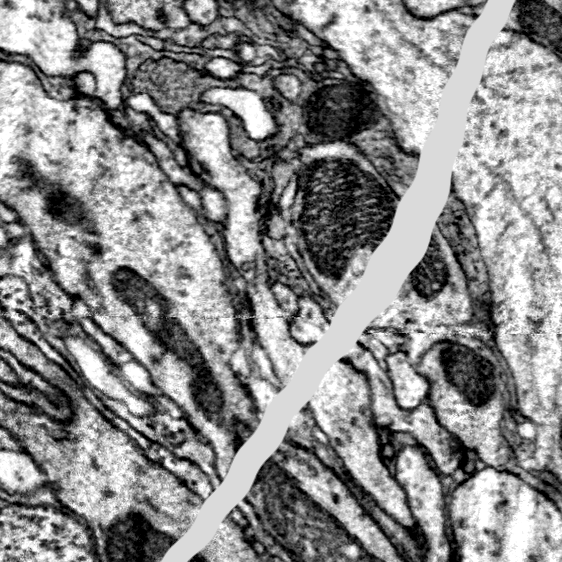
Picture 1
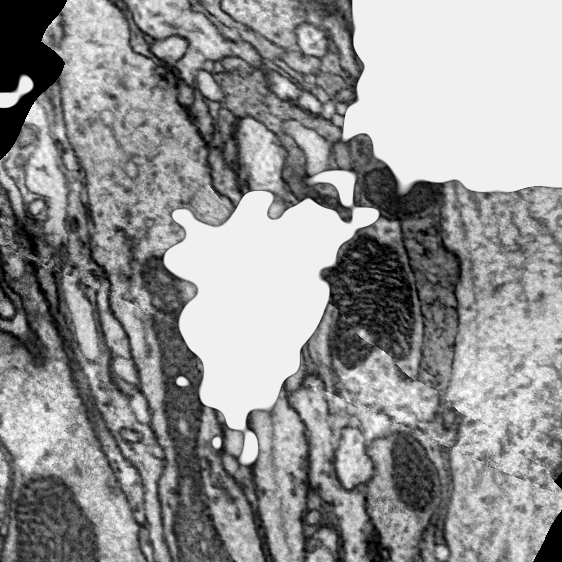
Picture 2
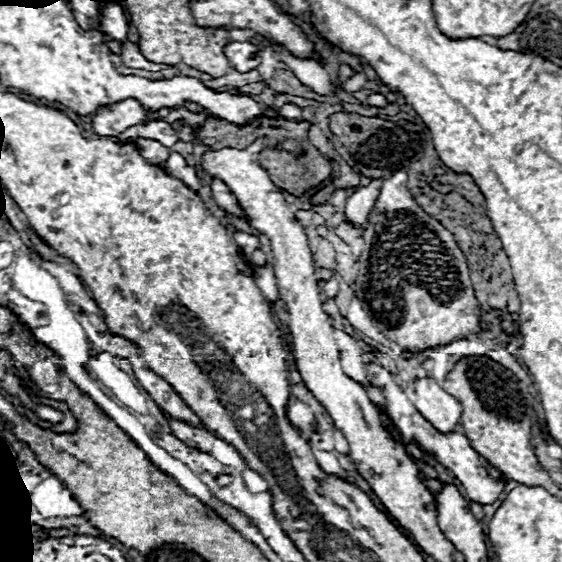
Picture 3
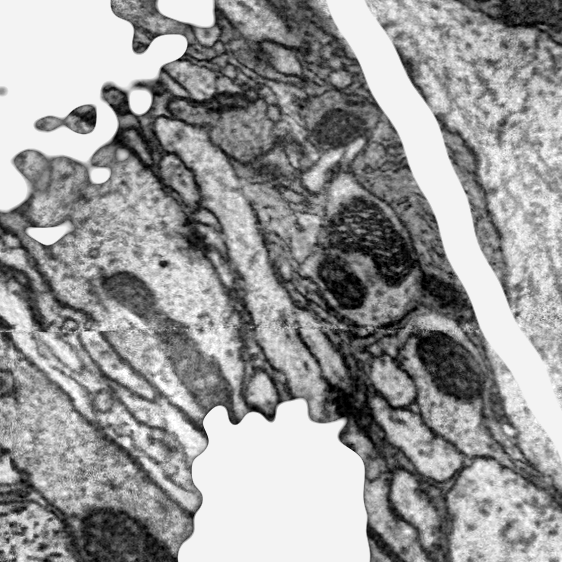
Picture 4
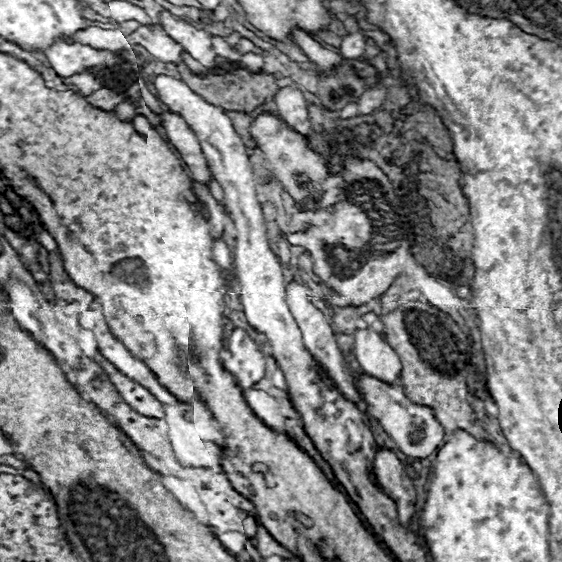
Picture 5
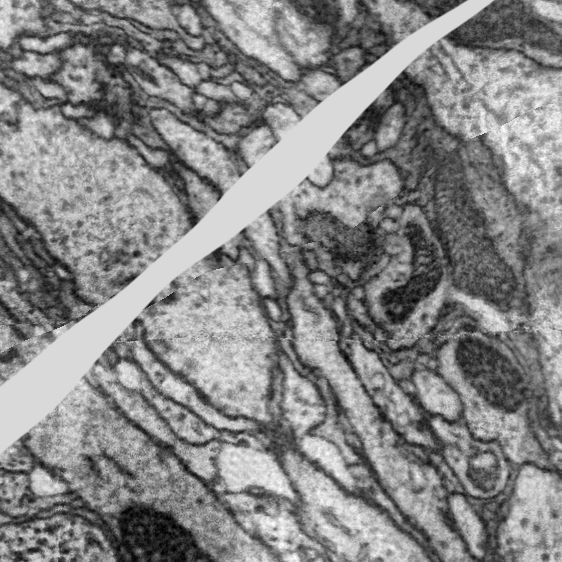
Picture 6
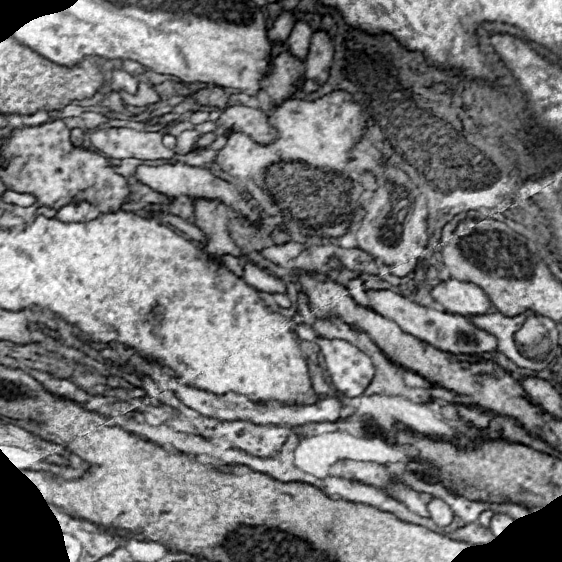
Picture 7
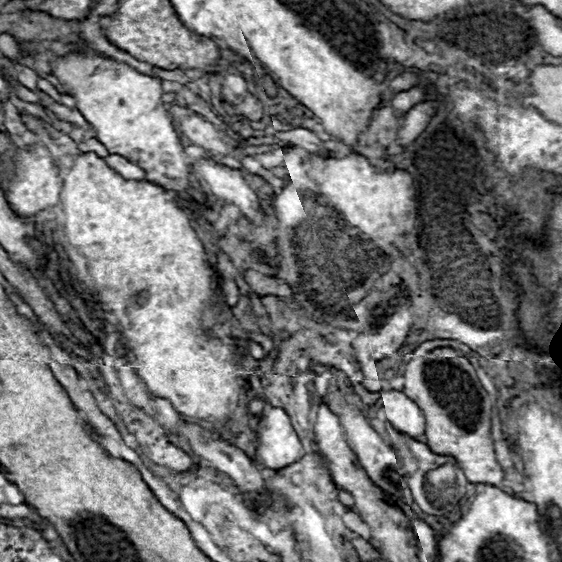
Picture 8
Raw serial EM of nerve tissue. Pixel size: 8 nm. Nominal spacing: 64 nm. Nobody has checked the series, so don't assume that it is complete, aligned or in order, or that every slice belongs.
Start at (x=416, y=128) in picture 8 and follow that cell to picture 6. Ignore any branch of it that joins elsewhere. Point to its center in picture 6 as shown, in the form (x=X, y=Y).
(x=390, y=126)

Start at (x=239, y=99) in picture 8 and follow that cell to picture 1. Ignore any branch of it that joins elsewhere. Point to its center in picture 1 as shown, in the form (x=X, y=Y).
(x=204, y=9)

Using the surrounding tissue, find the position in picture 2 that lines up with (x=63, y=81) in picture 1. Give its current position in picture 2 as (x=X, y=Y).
(x=150, y=38)

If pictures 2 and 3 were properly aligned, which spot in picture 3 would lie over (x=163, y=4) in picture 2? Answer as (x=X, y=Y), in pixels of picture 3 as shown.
(x=93, y=83)

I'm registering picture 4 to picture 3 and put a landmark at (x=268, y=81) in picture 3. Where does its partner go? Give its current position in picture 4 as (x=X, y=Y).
(x=227, y=53)

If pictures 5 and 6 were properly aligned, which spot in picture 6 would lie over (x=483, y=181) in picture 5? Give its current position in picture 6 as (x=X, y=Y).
(x=515, y=196)

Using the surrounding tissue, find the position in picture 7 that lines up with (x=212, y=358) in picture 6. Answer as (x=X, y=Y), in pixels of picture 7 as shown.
(x=249, y=370)

